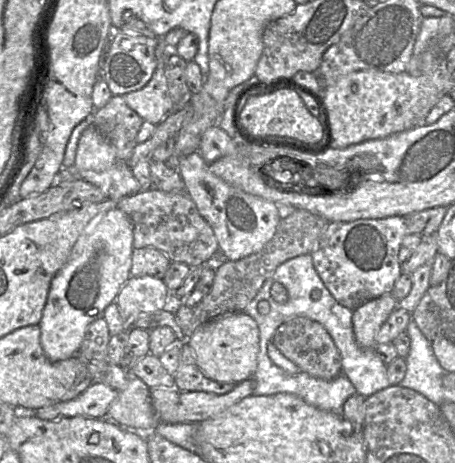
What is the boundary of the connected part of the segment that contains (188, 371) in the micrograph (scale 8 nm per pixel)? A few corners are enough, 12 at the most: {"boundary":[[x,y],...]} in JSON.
{"boundary":[[182,345],[173,375],[179,392],[224,395],[235,383],[206,377],[190,345]]}

